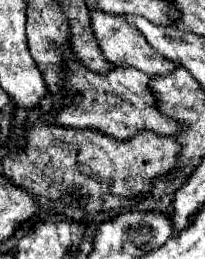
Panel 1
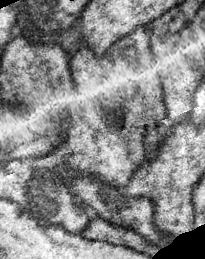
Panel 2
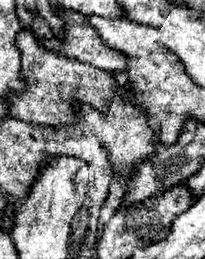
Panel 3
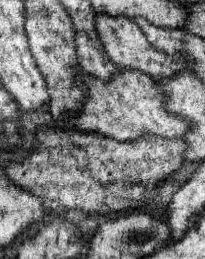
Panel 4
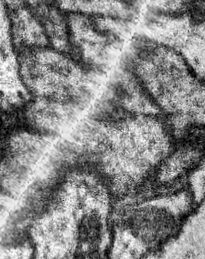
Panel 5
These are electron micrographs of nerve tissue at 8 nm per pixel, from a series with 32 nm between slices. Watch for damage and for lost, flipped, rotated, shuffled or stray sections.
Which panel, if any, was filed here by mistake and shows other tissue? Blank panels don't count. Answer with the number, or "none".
none

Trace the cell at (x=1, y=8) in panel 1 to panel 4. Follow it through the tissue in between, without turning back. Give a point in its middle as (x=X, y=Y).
(x=10, y=58)

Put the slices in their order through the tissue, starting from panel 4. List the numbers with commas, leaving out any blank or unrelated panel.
4, 1, 5, 2, 3

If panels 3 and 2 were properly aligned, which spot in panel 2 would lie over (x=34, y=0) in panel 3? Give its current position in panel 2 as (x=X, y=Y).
(x=185, y=21)

